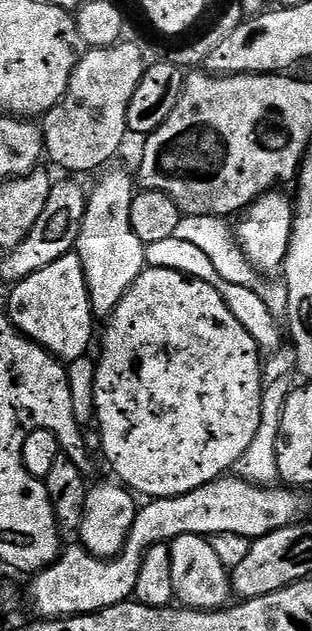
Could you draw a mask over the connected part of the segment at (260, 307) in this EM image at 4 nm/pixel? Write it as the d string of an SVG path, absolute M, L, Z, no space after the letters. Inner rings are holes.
M176 237L162 239L161 242L145 246L145 264L151 269L178 271L180 274L186 274L187 277L214 287L222 295L227 309L238 319L238 323L241 323L242 327L249 331L263 354L268 355L279 349L284 335L281 326L279 329L277 325L279 323L277 316L271 313L270 309L266 307L266 303L260 299L253 288L230 283L221 277L208 256L197 246Z

